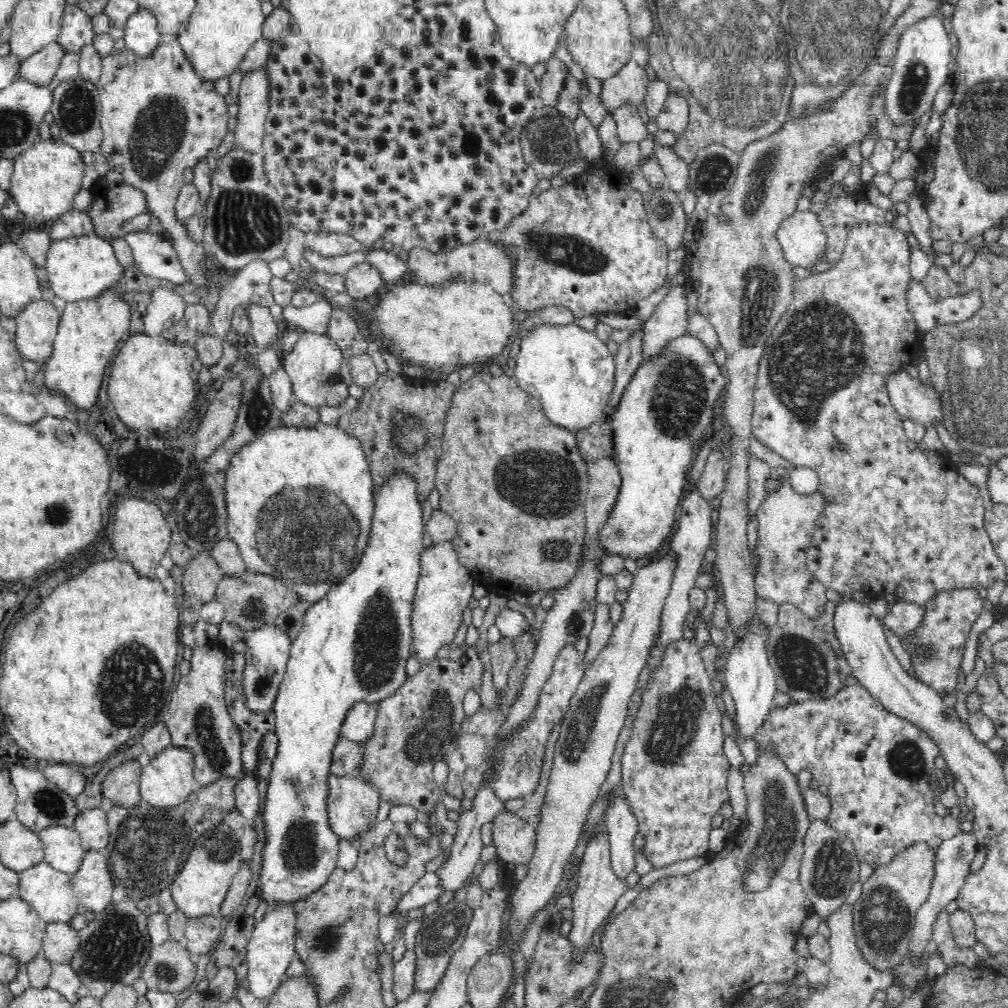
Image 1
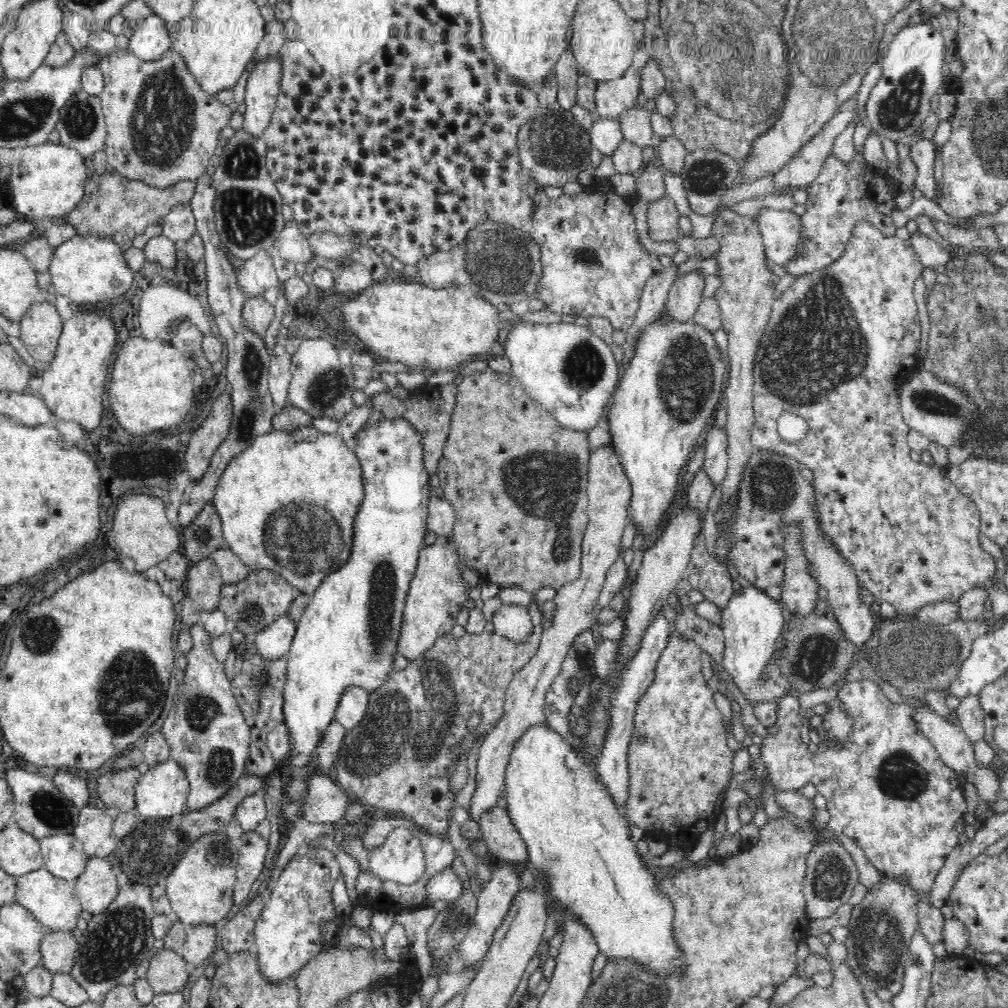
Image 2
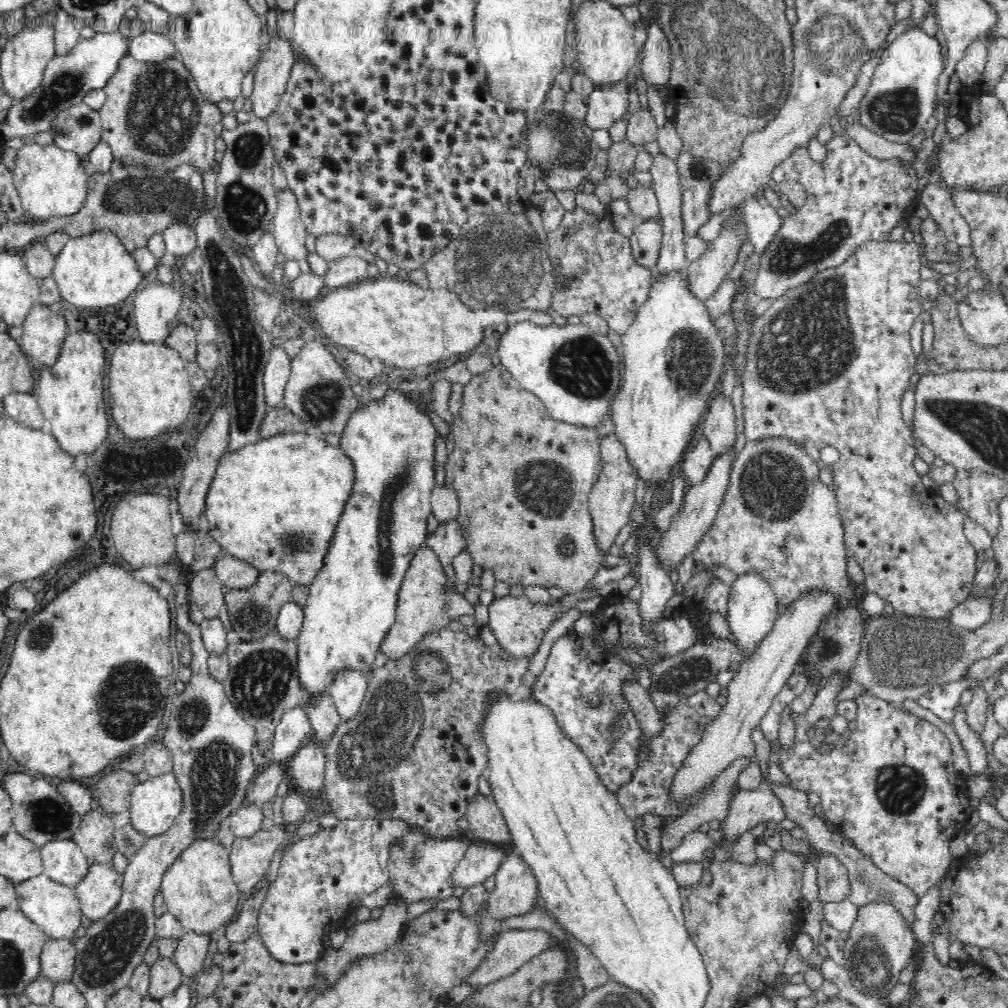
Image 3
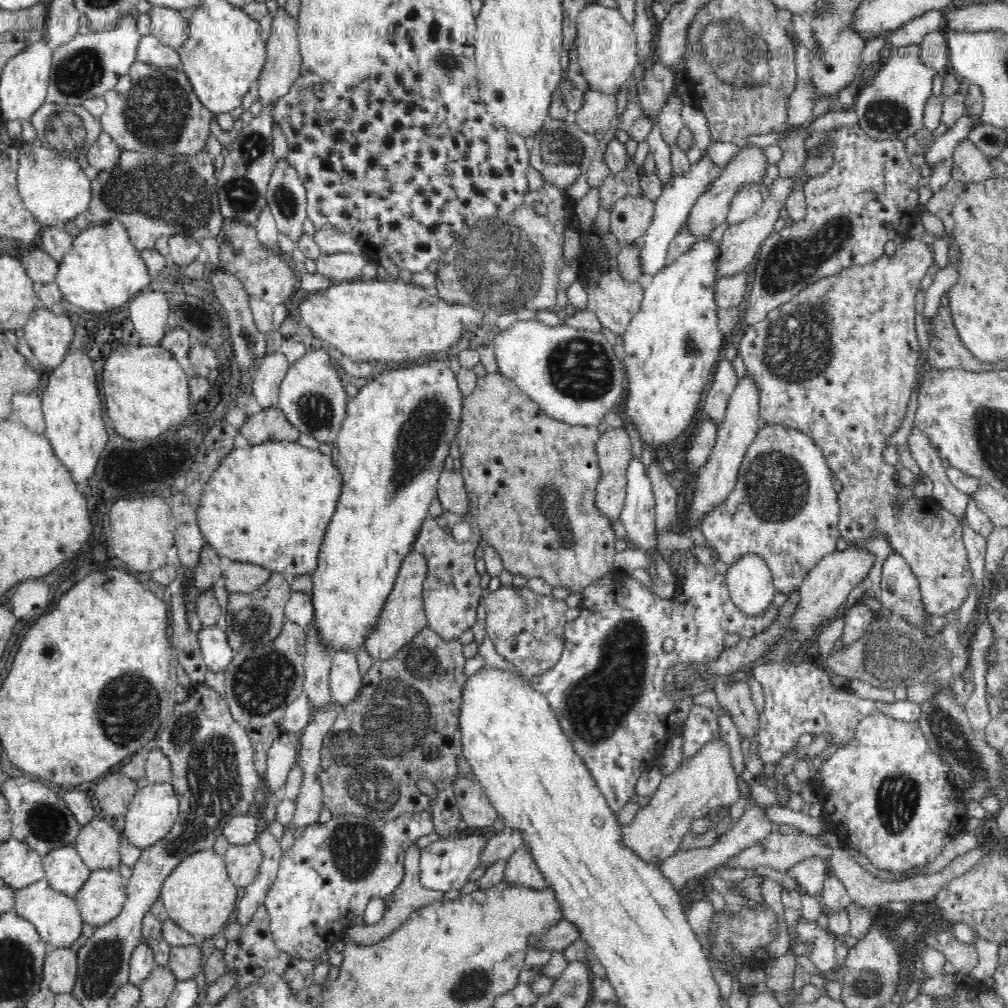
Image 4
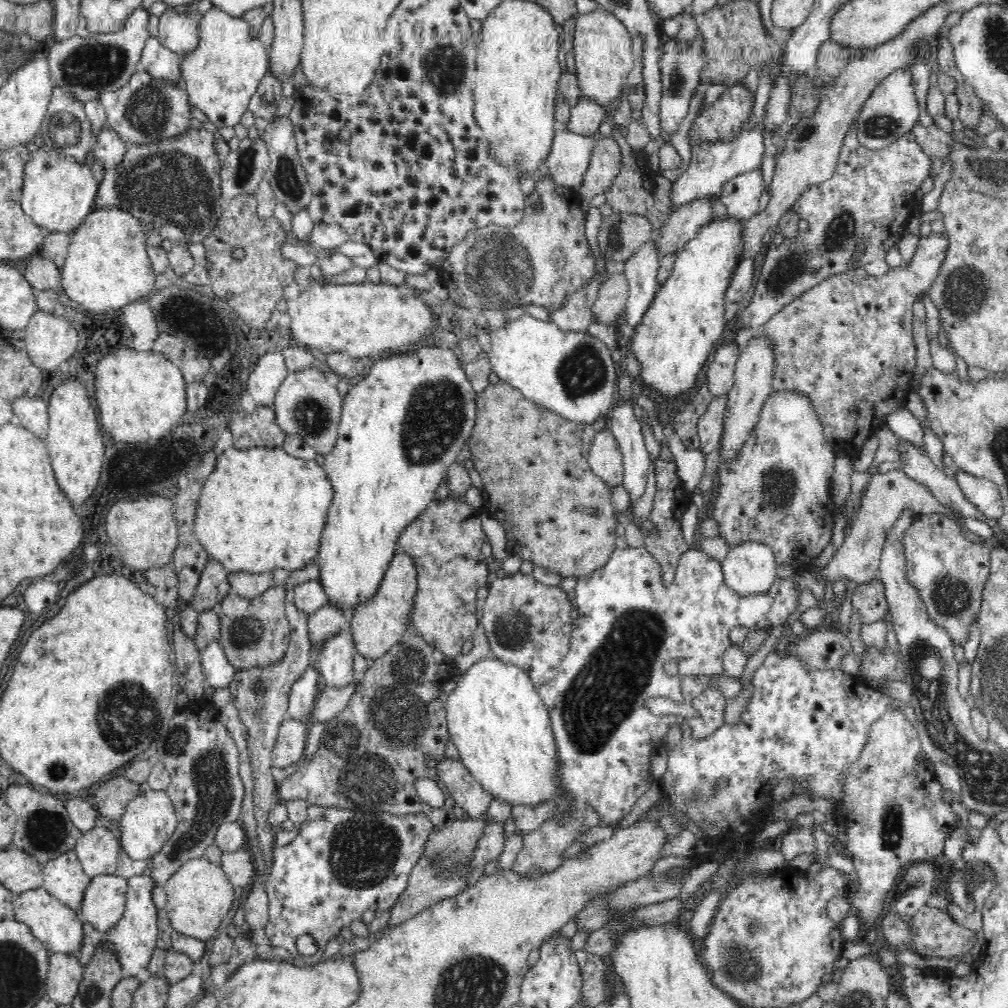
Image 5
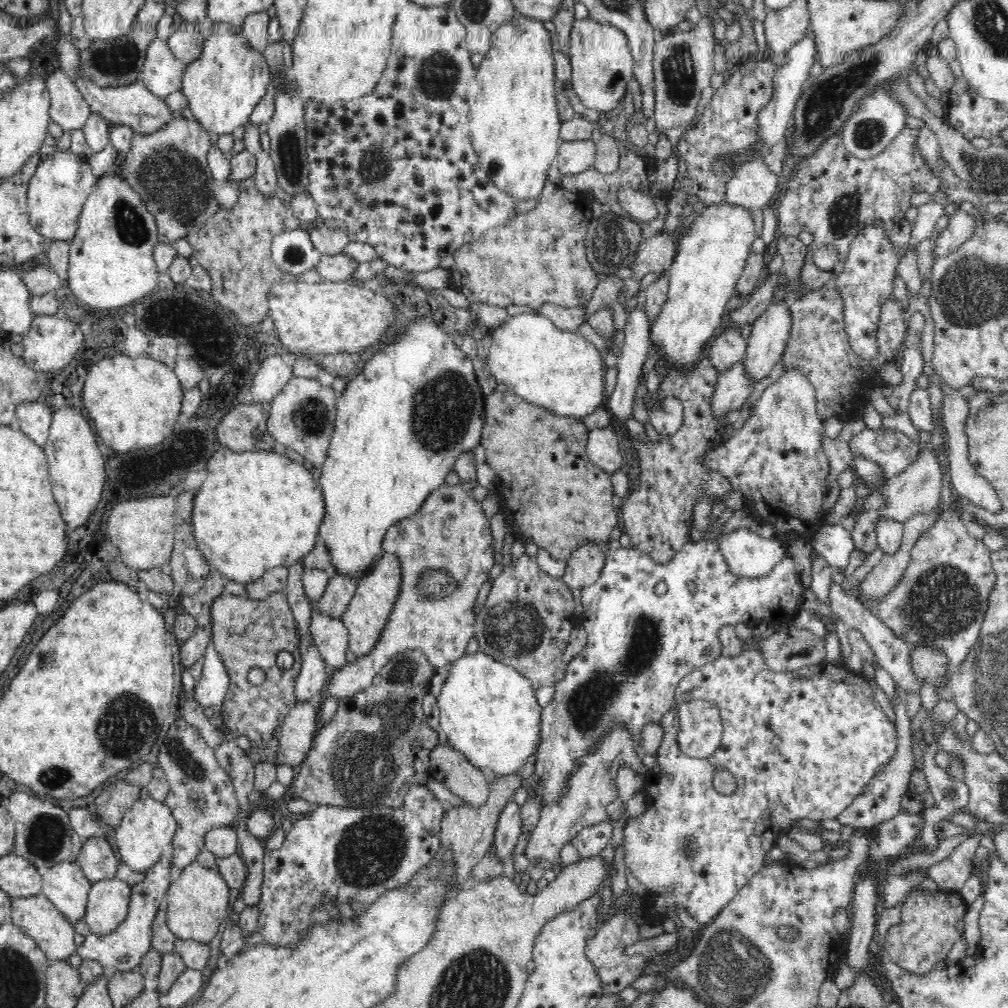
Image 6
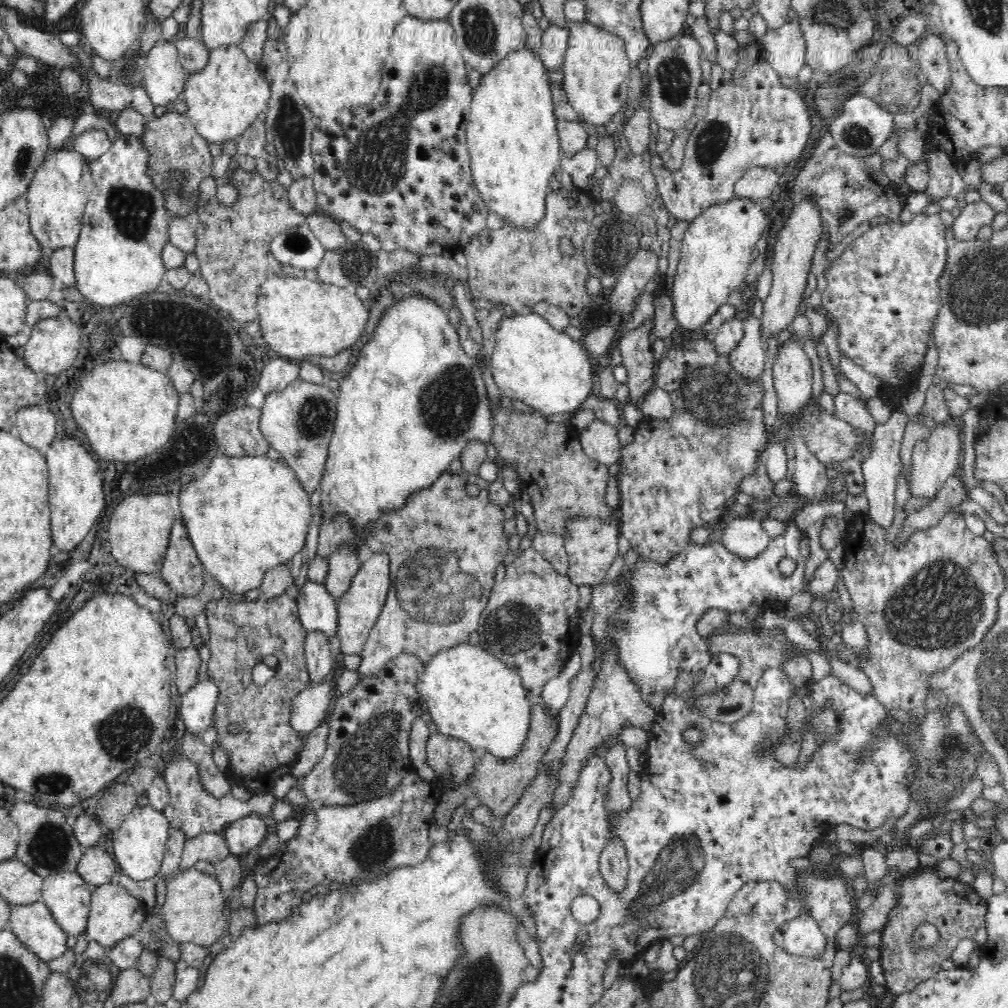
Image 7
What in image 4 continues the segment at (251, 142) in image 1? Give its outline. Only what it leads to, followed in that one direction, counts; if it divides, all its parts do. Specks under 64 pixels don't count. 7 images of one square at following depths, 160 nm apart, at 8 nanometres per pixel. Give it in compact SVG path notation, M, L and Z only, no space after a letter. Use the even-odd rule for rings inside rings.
M278 6L273 13L271 23L271 36L265 42L265 63L257 83L259 100L263 105L273 103L291 89L293 82L300 76L302 64L301 50L299 47L299 32L297 19L290 16L284 6Z

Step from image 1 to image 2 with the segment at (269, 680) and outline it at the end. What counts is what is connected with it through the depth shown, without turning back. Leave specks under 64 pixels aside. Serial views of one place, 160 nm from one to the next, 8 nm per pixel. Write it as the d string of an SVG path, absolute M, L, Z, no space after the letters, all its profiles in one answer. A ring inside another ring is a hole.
M287 613L280 614L267 627L253 635L260 655L266 661L272 661L288 655L294 639L297 623Z

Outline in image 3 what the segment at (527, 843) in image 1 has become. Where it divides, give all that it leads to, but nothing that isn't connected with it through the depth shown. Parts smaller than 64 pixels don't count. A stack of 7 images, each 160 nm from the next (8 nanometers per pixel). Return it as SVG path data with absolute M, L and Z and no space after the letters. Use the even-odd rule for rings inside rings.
M478 790L468 802L465 818L476 838L492 844L504 846L511 836L506 821L491 795L483 795Z

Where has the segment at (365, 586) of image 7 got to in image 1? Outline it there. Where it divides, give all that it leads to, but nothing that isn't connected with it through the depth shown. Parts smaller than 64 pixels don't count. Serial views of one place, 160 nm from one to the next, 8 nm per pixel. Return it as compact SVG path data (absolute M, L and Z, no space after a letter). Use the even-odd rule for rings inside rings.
M451 541L432 544L421 552L421 568L412 608L413 644L411 656L422 664L425 659L436 660L442 646L450 645L462 626L462 612L472 598L474 582L471 572L460 563Z

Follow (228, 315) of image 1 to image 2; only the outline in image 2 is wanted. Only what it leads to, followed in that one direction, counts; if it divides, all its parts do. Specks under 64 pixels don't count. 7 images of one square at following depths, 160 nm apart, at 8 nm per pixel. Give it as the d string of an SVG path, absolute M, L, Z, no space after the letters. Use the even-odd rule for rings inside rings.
M260 250L252 258L245 260L244 266L237 270L240 289L250 297L262 297L262 294L279 283L274 271L273 252Z

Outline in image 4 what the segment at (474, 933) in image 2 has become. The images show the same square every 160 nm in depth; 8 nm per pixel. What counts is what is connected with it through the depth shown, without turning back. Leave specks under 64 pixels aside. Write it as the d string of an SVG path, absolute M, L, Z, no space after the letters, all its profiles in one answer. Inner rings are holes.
M525 842L507 859L504 879L505 882L516 882L519 886L533 888L533 890L544 890L546 886L549 886L545 882L544 875L537 868L537 864Z

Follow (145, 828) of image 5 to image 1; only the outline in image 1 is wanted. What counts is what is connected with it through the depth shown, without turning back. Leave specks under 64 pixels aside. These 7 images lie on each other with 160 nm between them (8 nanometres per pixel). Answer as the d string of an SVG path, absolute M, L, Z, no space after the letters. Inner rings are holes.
M168 745L153 757L143 760L140 776L141 799L153 807L175 807L196 790L194 755L186 747Z

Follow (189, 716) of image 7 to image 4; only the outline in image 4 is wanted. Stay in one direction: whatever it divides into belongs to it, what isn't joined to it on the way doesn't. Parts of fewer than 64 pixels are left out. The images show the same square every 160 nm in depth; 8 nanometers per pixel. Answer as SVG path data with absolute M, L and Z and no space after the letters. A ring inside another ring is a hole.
M214 625L202 627L197 636L206 667L212 673L225 673L234 656L227 634Z

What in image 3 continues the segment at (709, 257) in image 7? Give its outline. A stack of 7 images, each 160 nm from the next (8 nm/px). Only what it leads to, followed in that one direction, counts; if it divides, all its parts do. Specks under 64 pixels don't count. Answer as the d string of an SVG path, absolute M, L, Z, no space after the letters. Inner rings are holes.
M686 270L654 273L652 278L647 302L638 308L634 322L621 335L624 371L619 391L611 402L610 415L616 437L624 445L633 468L638 470L640 478L658 486L670 478L670 470L675 470L675 465L681 462L680 452L688 448L688 442L692 442L708 400L718 390L726 354L722 335L714 325L705 302L690 291Z

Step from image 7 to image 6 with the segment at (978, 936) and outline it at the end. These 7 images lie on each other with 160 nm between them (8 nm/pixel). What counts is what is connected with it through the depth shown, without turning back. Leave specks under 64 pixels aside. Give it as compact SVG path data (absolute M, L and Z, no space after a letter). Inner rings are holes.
M912 889L901 906L902 922L892 926L880 943L886 958L900 965L904 971L925 975L933 970L940 960L947 958L954 943L962 940L966 911L969 904L964 901L960 891L941 890L934 892Z

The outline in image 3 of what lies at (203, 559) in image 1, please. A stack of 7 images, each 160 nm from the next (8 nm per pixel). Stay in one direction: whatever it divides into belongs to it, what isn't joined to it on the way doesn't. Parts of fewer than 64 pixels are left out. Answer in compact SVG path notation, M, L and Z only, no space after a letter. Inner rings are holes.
M204 569L193 573L188 585L188 599L198 605L204 618L217 617L220 609L225 606L225 597L222 596L222 581L217 577L215 569Z

